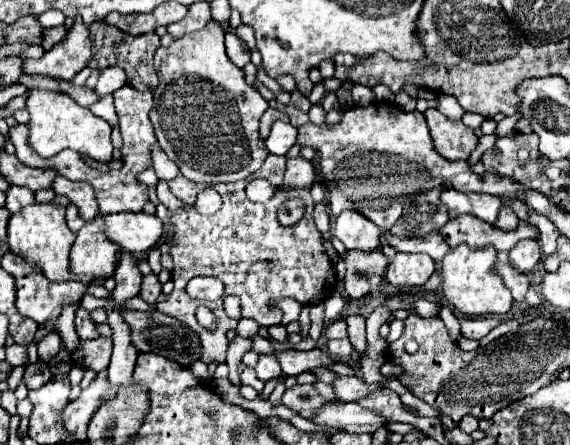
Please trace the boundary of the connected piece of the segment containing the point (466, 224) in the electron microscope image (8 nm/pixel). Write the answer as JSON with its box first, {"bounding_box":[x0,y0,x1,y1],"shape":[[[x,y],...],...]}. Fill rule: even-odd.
{"bounding_box":[439,214,537,252],"shape":[[[469,214],[449,220],[439,232],[445,238],[445,242],[449,244],[449,248],[455,248],[461,242],[465,242],[469,248],[475,248],[475,250],[491,244],[491,246],[495,246],[497,252],[501,252],[501,250],[509,252],[523,238],[537,238],[537,232],[525,222],[521,222],[517,230],[505,232],[505,230],[497,230],[497,226],[491,226],[483,220],[479,220],[477,216],[469,216]]]}

